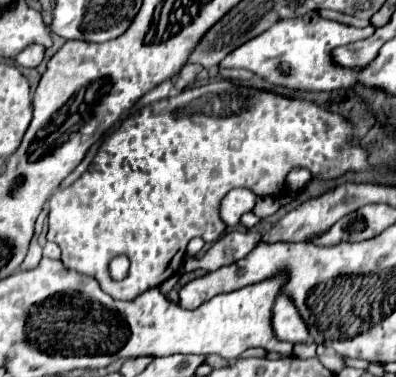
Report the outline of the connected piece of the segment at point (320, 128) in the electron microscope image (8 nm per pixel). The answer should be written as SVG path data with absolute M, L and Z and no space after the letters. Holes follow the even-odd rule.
M216 81L216 83L208 83L208 85L202 85L202 87L188 87L184 89L182 93L174 95L172 99L164 99L164 101L158 101L156 105L148 105L144 107L140 113L128 117L114 133L110 133L110 137L104 141L104 145L98 149L92 165L82 173L82 177L78 181L74 181L70 187L66 189L58 189L54 191L54 195L50 197L50 225L48 225L48 241L54 241L60 245L62 249L62 263L64 267L72 269L72 271L78 271L78 273L84 273L84 275L90 275L90 277L96 277L100 281L100 287L112 295L114 299L134 299L138 297L140 293L144 293L146 289L152 289L152 287L158 287L162 285L168 277L174 275L174 271L180 267L178 261L180 261L180 251L182 251L182 259L184 259L184 249L188 245L190 239L194 237L200 237L204 239L206 243L214 243L222 231L226 229L224 227L224 221L220 221L220 215L218 215L218 207L220 207L220 201L222 197L234 189L234 187L248 187L252 189L258 197L278 197L282 195L284 191L284 183L286 183L286 173L292 169L292 167L306 167L310 169L314 175L318 175L320 179L332 179L332 177L338 177L338 175L344 175L348 171L364 171L368 169L368 155L364 149L360 147L348 147L348 141L352 137L352 129L350 125L342 119L342 115L334 115L334 113L328 113L324 109L320 109L318 105L310 103L310 101L290 101L290 99L284 99L280 95L274 95L274 93L266 93L266 91L256 91L256 89L248 89L248 87L236 87L232 85L230 81ZM118 255L126 255L130 259L130 271L128 275L122 279L122 281L114 281L110 275L108 275L108 263L118 257Z

